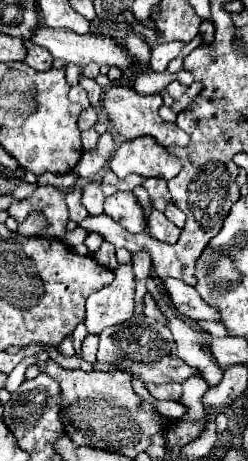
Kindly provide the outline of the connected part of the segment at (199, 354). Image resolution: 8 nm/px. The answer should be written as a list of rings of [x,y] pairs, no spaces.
[[[148,278],[148,292],[158,300],[158,306],[162,308],[162,312],[168,318],[168,328],[174,334],[174,342],[178,346],[178,356],[182,360],[186,360],[186,364],[190,364],[192,368],[200,370],[202,378],[210,386],[216,386],[218,380],[222,380],[222,368],[212,360],[210,352],[206,350],[206,332],[196,328],[192,322],[184,320],[182,316],[178,316],[176,310],[170,308],[170,304],[166,304],[164,294],[160,290],[162,290],[160,280]]]

